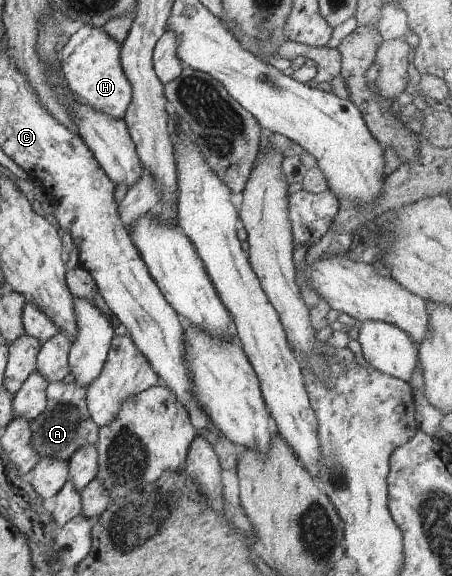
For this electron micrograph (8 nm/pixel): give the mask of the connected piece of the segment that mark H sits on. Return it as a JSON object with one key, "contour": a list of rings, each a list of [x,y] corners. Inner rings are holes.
{"contour":[[[86,24],[70,37],[61,54],[62,72],[72,96],[80,104],[108,114],[116,120],[123,118],[132,98],[132,86],[122,70],[121,48],[122,45],[106,34],[104,27],[96,28]]]}

